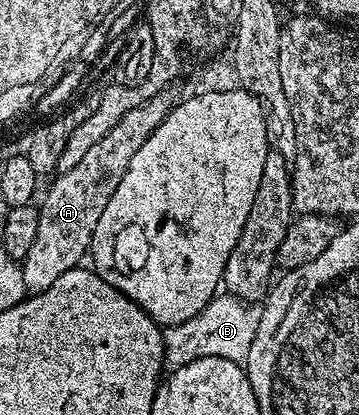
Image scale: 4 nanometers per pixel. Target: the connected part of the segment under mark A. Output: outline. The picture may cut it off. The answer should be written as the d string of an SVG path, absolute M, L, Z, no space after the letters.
M166 89L155 97L143 101L131 113L103 137L103 141L95 141L87 154L75 165L75 169L60 172L52 180L45 200L40 200L39 227L36 230L34 244L28 250L25 259L20 260L19 266L23 273L26 292L36 293L55 285L63 273L86 258L93 242L95 225L99 225L99 217L103 217L103 209L107 209L107 201L111 201L111 193L119 189L119 181L123 181L123 173L131 165L131 157L143 149L143 141L159 129L159 125L168 117L175 106L174 92Z

